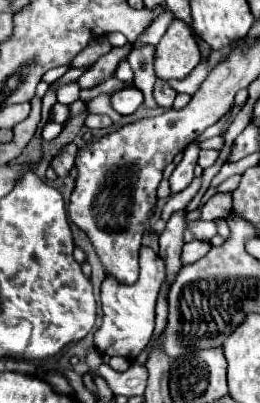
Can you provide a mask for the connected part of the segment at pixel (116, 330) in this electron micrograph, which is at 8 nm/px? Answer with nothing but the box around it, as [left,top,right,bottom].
[94,248,166,360]

